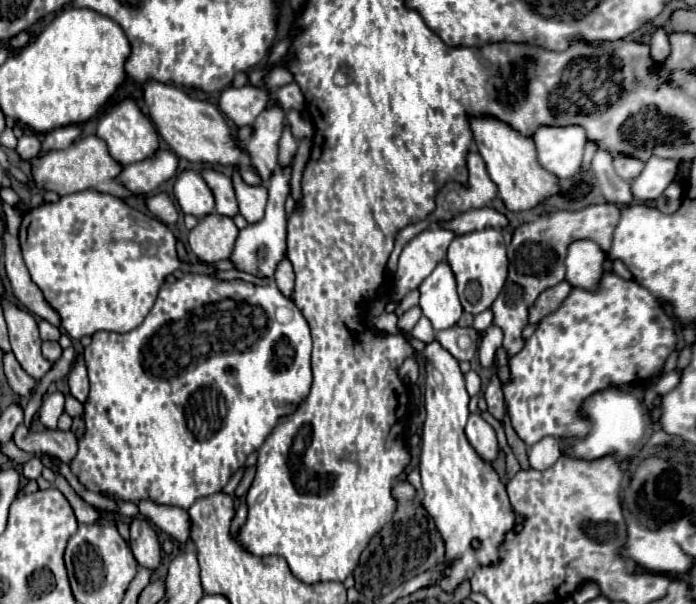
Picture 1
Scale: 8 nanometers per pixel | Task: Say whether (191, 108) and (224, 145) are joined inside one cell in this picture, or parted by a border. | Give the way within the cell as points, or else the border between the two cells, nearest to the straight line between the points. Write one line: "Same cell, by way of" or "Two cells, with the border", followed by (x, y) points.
Same cell, by way of (206, 129)

